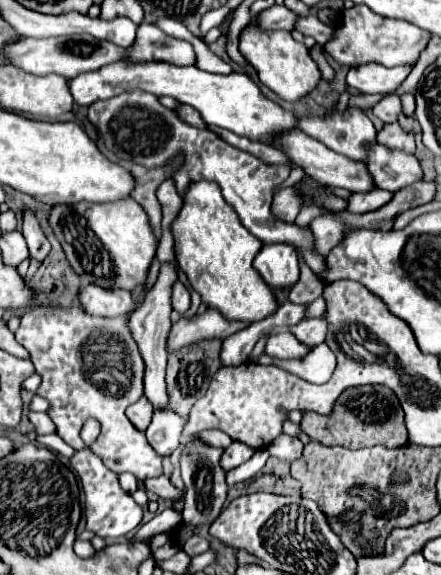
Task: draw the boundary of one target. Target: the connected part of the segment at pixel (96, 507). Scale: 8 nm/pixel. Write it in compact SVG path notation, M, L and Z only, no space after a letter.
M89 418L82 430L81 438L85 441L86 446L78 452L74 452L74 456L70 458L72 468L78 472L80 482L82 482L82 490L86 496L86 530L94 532L100 538L120 538L120 536L128 536L130 532L134 532L140 522L142 522L142 508L134 502L134 498L122 490L118 476L106 468L106 464L102 462L102 458L98 458L92 450L90 444L95 441L100 433L100 423L94 419Z

